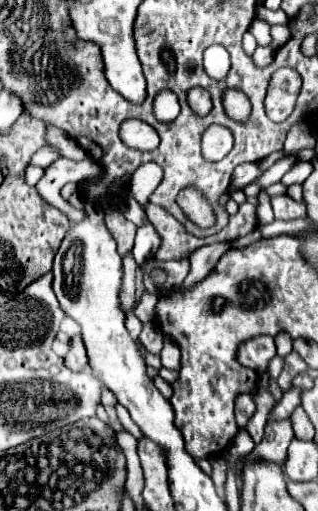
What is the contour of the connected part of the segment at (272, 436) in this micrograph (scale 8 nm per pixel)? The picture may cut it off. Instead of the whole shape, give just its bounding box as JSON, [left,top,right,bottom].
[236,419,294,477]

